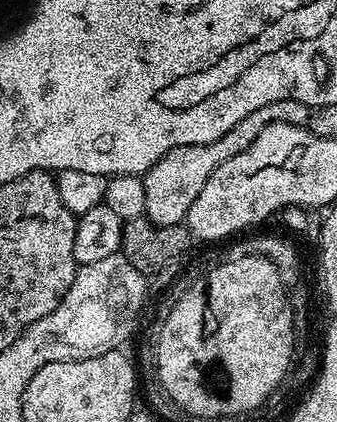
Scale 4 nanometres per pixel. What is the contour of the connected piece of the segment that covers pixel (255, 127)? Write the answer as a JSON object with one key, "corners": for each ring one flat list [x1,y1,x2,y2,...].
{"corners":[[276,100,272,104,264,104,264,108,256,108,249,116,244,116,240,124,232,124,224,136,220,136,214,142,208,144,192,144,172,148,152,168,141,175,144,188,145,217,155,226,176,226,186,221,188,208,192,208,192,200,200,196,200,188,208,184,208,176,224,164,224,160,232,160,232,156,240,156,268,124,292,124,293,126,305,127,309,123,311,107,306,106,300,100]]}

